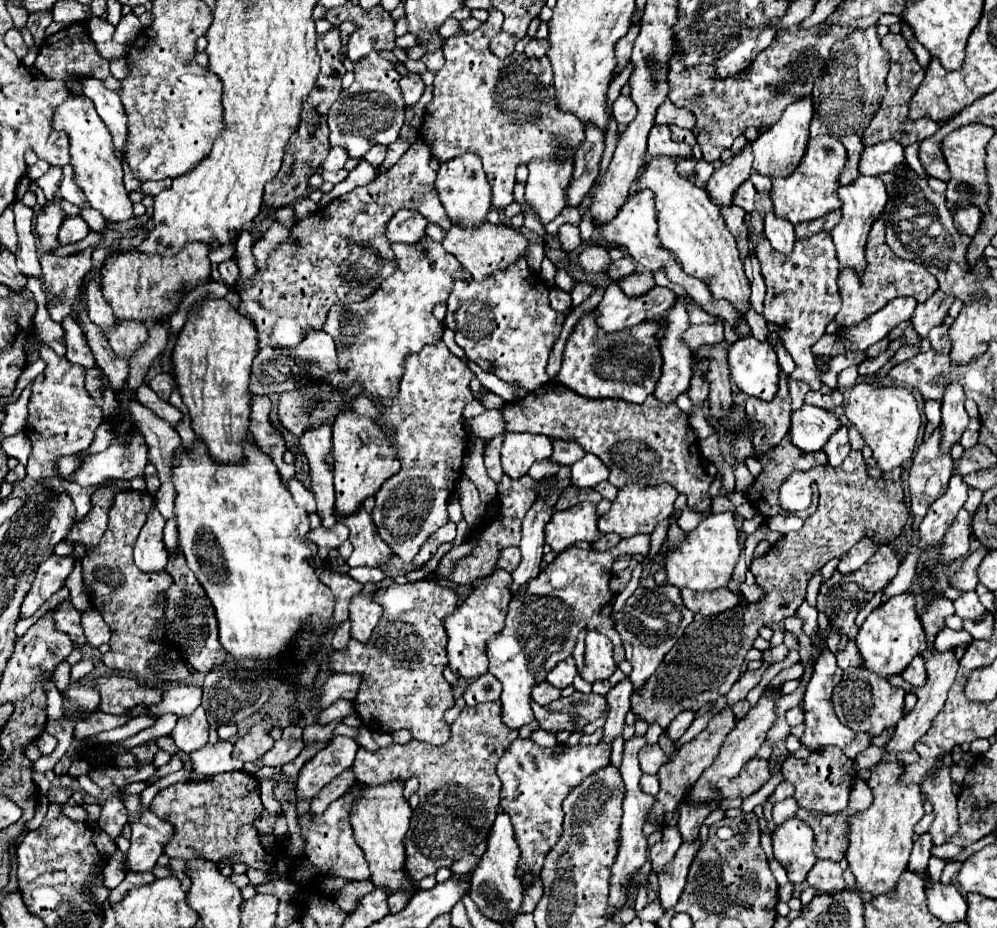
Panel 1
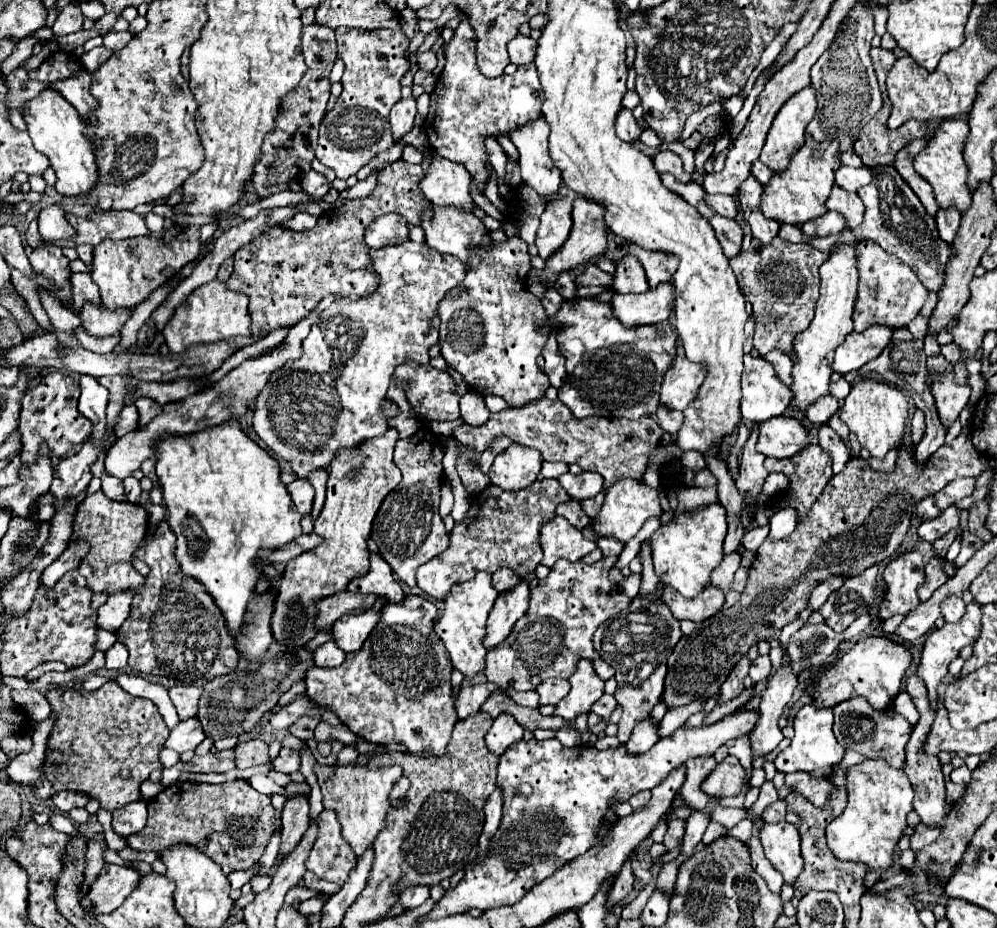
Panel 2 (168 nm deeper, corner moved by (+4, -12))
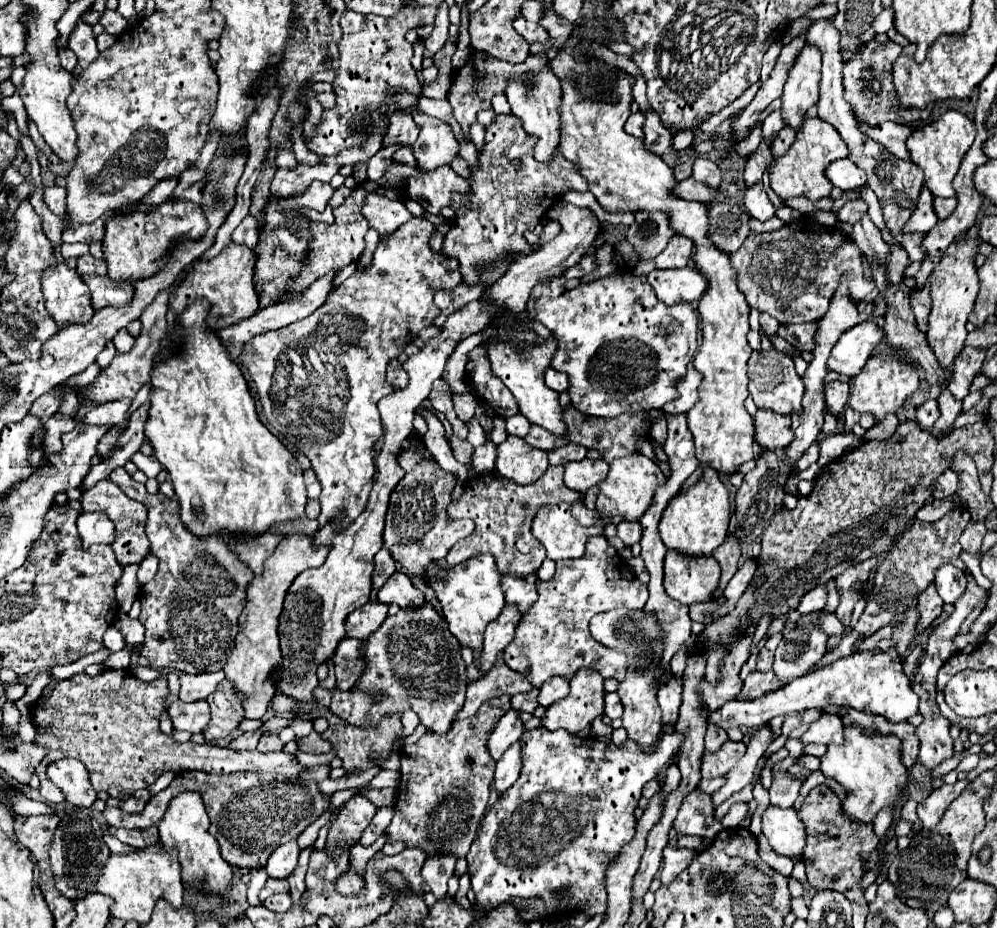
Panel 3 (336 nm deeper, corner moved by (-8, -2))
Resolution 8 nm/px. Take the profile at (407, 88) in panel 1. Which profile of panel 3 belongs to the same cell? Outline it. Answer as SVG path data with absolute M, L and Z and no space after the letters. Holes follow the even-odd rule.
M418 107L394 113L394 117L390 117L390 127L386 137L382 139L382 145L392 145L392 143L414 145L414 137L418 137L418 123L412 117L414 113L418 113Z

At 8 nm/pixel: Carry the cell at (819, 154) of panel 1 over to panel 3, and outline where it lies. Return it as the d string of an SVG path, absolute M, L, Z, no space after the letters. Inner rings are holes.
M820 117L806 119L806 125L802 127L802 133L796 135L796 141L792 147L786 151L784 157L780 157L770 173L770 187L774 189L776 195L782 199L794 199L794 197L806 197L812 201L830 197L834 185L826 177L826 167L836 161L848 157L848 147L842 141L840 133Z

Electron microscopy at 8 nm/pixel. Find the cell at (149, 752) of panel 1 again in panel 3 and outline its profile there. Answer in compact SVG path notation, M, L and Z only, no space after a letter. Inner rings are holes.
M104 669L96 677L88 677L86 673L78 673L78 675L72 675L68 679L62 679L52 689L48 703L34 711L40 729L50 727L50 731L46 735L36 737L36 741L48 749L46 757L36 765L36 775L40 779L40 795L50 803L62 803L64 801L62 791L52 781L48 781L48 775L46 775L48 765L54 763L56 759L62 759L62 757L74 757L74 759L82 761L90 773L90 781L92 781L94 789L106 791L118 799L150 787L162 775L162 771L174 771L174 773L206 771L206 773L216 773L216 775L228 775L228 773L236 773L236 771L254 771L254 773L274 773L274 775L294 777L304 769L302 765L298 765L294 761L294 755L284 753L284 751L280 751L280 753L232 751L226 747L216 747L212 743L196 744L192 741L187 743L174 741L172 737L168 737L160 731L160 717L166 711L164 703L166 703L168 693L170 691L168 691L166 675L152 681L152 683L146 683L146 681L140 681L138 677L134 677L132 671L128 671L128 669L122 669L122 671Z

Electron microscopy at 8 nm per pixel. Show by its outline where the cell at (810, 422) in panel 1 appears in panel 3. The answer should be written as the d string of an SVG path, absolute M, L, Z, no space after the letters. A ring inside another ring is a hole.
M758 409L758 413L754 415L758 445L764 449L788 447L790 441L794 441L794 431L790 425L790 415L778 415L766 409Z

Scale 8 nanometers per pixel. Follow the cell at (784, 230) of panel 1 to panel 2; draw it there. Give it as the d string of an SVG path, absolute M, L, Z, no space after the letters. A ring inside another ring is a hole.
M756 207L750 217L748 217L748 225L752 231L752 237L756 237L762 243L770 243L776 235L778 235L778 227L780 223L774 219L766 219L760 211L760 207Z

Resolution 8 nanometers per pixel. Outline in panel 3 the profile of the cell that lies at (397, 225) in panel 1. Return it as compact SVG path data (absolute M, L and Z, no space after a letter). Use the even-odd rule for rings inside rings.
M370 193L370 197L366 197L362 215L368 219L370 227L376 229L380 235L388 235L402 223L412 219L412 213L406 209L404 203L390 201L388 197L380 197L378 193Z

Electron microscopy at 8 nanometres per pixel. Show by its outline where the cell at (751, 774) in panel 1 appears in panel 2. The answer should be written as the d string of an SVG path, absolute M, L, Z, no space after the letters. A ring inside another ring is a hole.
M728 755L710 773L710 779L706 779L706 783L702 783L702 791L706 791L710 797L738 795L742 785L746 783L744 775L746 775L746 771L738 763L738 759L734 755Z

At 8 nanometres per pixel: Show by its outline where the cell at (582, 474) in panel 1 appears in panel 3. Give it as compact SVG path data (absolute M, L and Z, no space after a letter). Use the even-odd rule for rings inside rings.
M582 459L578 463L566 463L564 469L566 469L564 473L566 487L574 491L582 491L582 493L598 485L600 481L604 481L608 475L608 463L602 459L596 459L596 461Z

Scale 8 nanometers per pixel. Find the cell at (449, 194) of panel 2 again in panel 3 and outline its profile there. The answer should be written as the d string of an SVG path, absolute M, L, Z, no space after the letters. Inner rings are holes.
M422 111L414 115L414 121L420 125L420 135L412 149L422 171L434 171L440 165L450 165L460 155L460 143L448 123Z

